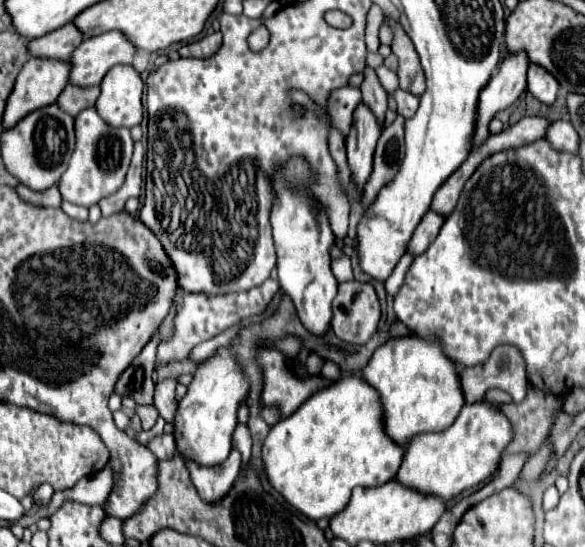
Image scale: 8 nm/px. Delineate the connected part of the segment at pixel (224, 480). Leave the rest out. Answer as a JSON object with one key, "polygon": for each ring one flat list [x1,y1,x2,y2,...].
{"polygon":[[231,454,223,464,211,468,211,470,209,468,203,470,203,466,195,466,195,462,189,462,189,460,185,462,191,472,191,480,203,502,215,504,227,496,227,490,231,490,235,478,237,478,239,460,241,460,239,454]]}

